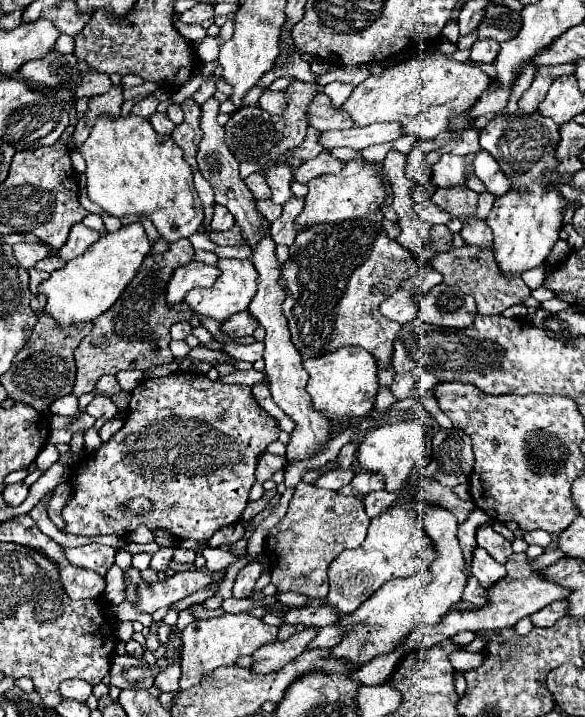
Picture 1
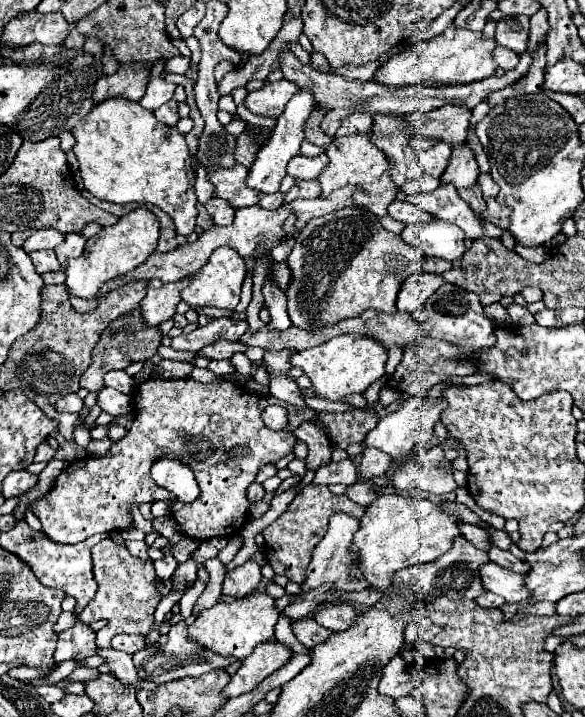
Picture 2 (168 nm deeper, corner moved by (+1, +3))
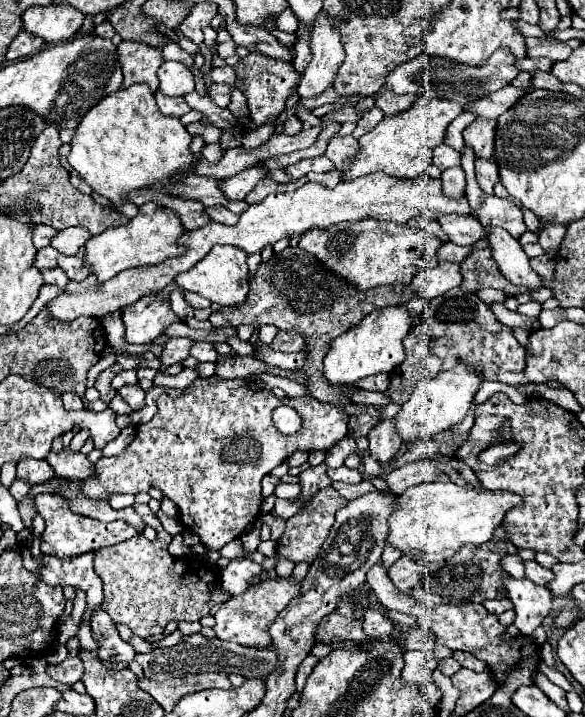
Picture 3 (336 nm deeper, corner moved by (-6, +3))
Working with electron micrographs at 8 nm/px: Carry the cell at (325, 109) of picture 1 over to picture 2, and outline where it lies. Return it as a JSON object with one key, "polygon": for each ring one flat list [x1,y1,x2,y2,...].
{"polygon":[[354,113,338,129,338,135,354,135,354,133,368,133,372,129,372,115,370,113]]}

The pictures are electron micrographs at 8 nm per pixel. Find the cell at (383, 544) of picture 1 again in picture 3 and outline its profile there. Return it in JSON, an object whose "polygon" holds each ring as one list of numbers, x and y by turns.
{"polygon":[[423,483,409,487,395,499,393,513,389,517,387,543,401,553,419,551,427,561,443,561,455,555,463,545,483,545,493,537,497,525,509,509,521,505,521,497,509,491,465,489,455,483]]}

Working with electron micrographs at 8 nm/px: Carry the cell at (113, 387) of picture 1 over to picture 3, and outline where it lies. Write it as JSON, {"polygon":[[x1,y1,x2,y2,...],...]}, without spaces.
{"polygon":[[129,369,129,371,119,371,115,375,115,379,111,381,113,389,121,389,125,385,135,385,139,379,137,379,137,369]]}

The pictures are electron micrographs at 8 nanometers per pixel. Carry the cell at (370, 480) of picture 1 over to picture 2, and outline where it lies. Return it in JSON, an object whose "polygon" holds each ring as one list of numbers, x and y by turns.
{"polygon":[[364,447,362,463,360,463,360,477,368,481,376,475,384,475,386,469,390,467,390,461,392,461,390,455,384,455,384,451,378,451,374,447]]}

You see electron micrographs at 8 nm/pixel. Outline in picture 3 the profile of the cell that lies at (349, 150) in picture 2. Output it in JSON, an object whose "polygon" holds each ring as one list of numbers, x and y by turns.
{"polygon":[[419,97,409,111,383,119,373,131,365,133,359,139,359,151,351,159,347,159,345,169,341,169,341,181,351,181,375,171,381,171,399,179,413,179,423,175,431,165,433,149,443,143,447,125,459,113,461,113,461,105,455,101]]}

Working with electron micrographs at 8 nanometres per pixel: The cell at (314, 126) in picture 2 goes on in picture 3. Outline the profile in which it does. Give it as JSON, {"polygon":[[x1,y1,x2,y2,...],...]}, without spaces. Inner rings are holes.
{"polygon":[[343,123,341,131,329,139,325,155,335,163,337,169,341,169,345,159,355,155,355,151,357,151,357,141,351,137,353,129,355,129,355,123],[347,141,349,141,349,145,347,145]]}

